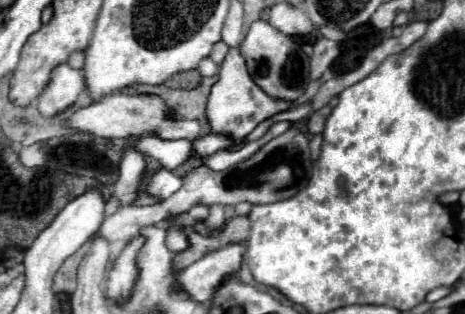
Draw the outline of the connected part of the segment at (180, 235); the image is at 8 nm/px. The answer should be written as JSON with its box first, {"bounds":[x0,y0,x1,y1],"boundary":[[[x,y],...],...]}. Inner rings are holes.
{"bounds":[166,215,190,253],"boundary":[[[170,215],[168,217],[170,219],[170,225],[166,229],[166,245],[168,245],[168,249],[172,253],[182,253],[182,251],[190,249],[190,241],[188,241],[188,233],[184,231],[186,225],[178,223],[176,217],[178,215]]]}

